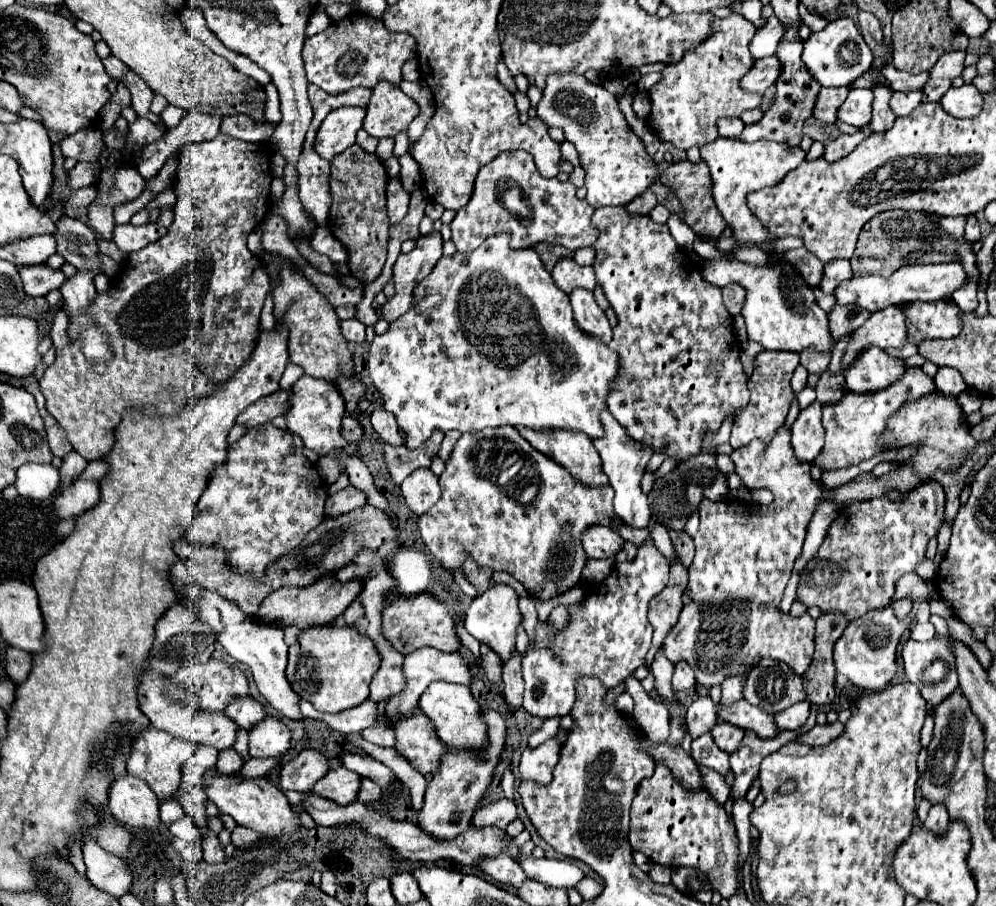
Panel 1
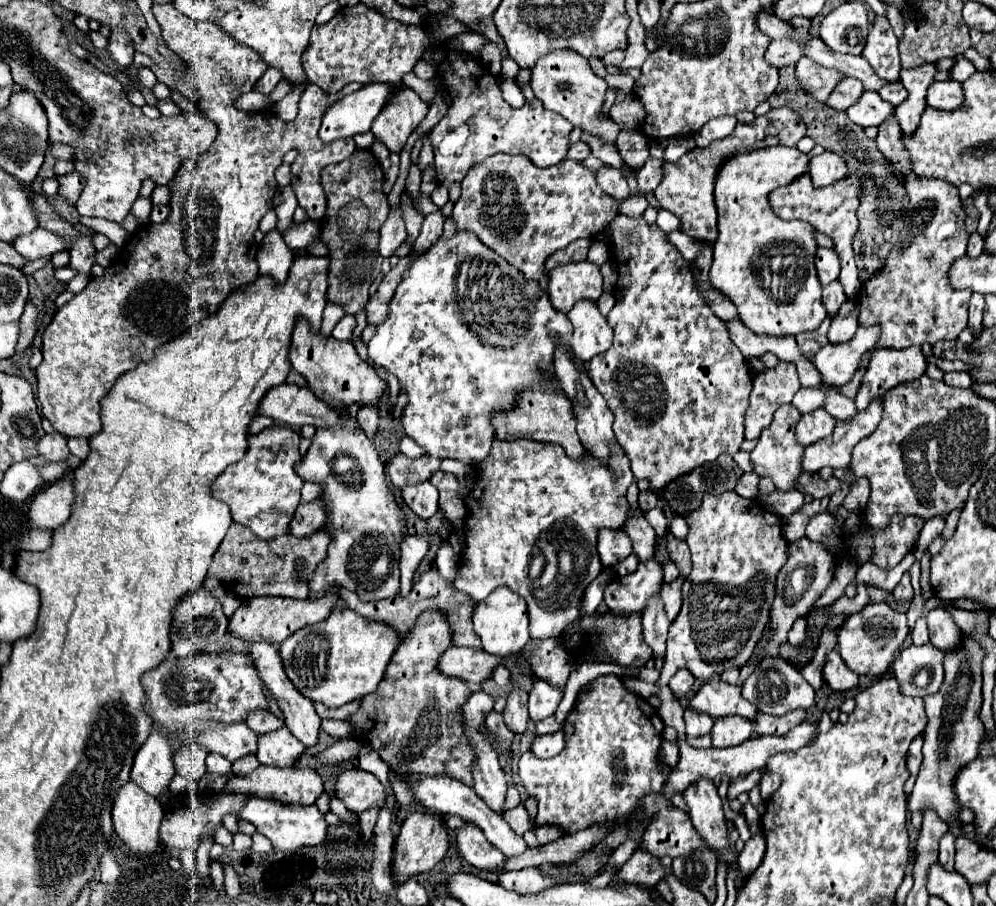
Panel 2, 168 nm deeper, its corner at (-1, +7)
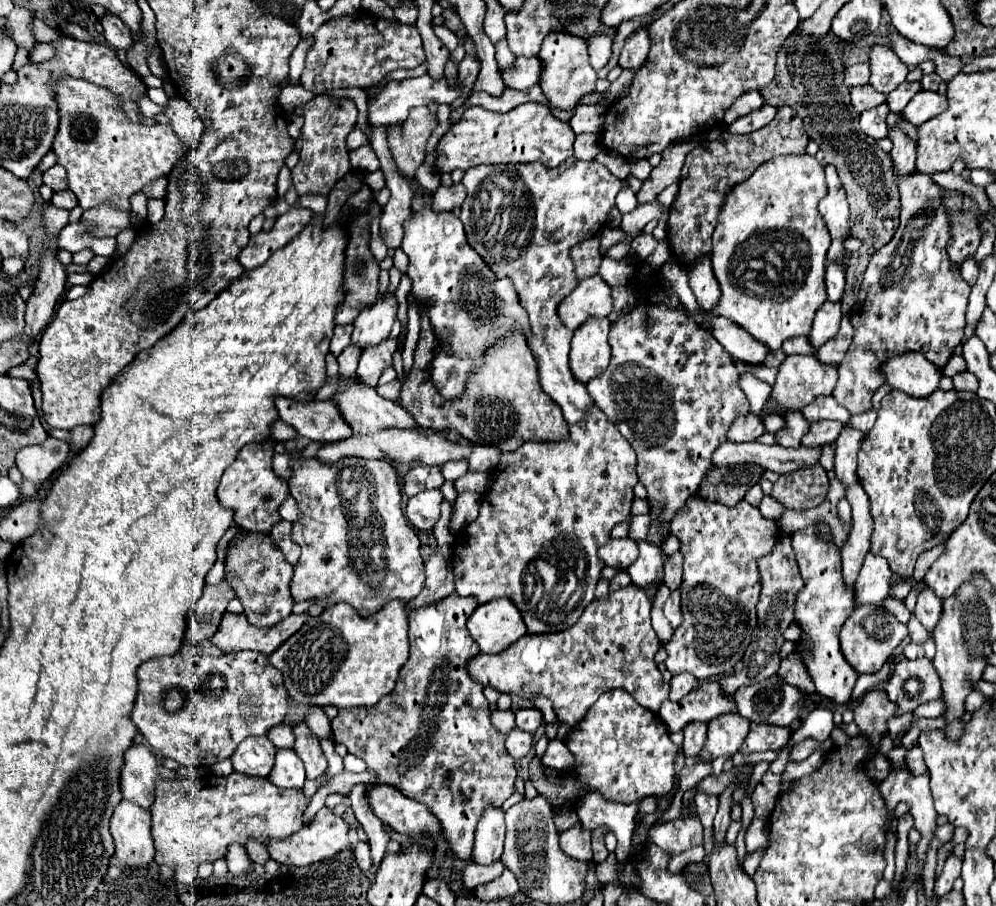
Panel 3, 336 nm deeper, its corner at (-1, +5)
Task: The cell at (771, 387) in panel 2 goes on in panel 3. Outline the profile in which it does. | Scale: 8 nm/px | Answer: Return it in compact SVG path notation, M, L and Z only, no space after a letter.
M745 414L737 418L729 428L729 442L735 442L735 444L751 442L751 440L757 440L763 432L765 432L763 422L753 414Z

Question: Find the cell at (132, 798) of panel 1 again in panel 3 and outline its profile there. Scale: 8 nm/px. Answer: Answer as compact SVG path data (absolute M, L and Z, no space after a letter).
M121 800L111 816L109 832L115 842L115 856L131 868L153 862L155 846L151 838L151 814L133 802Z

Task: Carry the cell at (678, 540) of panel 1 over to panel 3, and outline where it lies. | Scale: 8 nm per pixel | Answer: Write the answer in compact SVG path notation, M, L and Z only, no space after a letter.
M675 552L665 562L665 580L663 582L673 592L681 586L681 578L683 578L683 556L679 552Z

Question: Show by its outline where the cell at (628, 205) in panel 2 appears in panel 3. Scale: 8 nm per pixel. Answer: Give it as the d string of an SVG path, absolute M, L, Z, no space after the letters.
M645 204L645 206L637 206L633 212L627 214L627 222L621 224L621 228L627 232L627 234L633 234L637 236L643 226L651 220L659 220L663 216L663 206L661 204Z

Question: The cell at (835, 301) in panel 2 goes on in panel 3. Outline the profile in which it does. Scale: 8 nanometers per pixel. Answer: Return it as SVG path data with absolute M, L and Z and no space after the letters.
M825 302L815 320L813 320L813 328L809 332L809 342L813 342L813 350L817 352L827 340L831 340L837 330L839 330L839 322L841 322L841 304L839 302Z

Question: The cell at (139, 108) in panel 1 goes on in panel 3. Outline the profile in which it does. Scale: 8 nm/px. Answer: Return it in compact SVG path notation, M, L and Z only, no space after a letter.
M105 14L101 18L101 26L103 26L103 36L105 36L107 44L129 50L129 46L133 44L133 38L129 34L129 28L115 14Z

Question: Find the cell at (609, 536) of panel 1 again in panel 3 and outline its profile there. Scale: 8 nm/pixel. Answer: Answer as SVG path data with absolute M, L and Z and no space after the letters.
M629 538L623 540L609 540L605 546L599 548L599 558L605 562L605 566L611 566L615 570L625 570L637 560L637 544Z

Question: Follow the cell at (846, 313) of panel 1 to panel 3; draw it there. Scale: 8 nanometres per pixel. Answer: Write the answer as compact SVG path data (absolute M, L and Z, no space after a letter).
M843 316L841 320L841 328L837 332L835 338L831 338L827 344L823 344L817 350L817 358L821 364L831 364L831 366L839 366L849 344L851 344L851 336L853 336L853 328L849 322L849 316Z

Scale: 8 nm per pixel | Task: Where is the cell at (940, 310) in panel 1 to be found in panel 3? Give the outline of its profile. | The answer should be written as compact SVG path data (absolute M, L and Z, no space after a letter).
M911 174L899 180L901 194L901 224L889 244L879 248L869 262L865 280L859 290L859 304L851 312L853 342L839 366L837 386L833 388L833 398L845 406L851 414L861 414L871 408L871 398L879 386L885 384L879 368L893 356L905 352L921 352L929 362L943 368L953 354L953 348L961 344L965 328L965 308L969 286L953 270L945 246L949 242L949 216L945 206L941 206L941 188L931 182L927 174Z

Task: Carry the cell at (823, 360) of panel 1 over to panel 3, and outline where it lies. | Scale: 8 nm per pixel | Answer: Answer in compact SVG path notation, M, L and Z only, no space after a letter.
M801 336L801 338L789 338L783 344L783 352L787 356L791 356L791 354L813 354L813 348L811 348L809 340L805 336Z

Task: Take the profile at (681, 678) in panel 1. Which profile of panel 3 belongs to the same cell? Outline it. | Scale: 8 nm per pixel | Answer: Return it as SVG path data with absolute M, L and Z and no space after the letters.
M679 674L679 676L673 676L669 684L671 684L669 700L673 700L673 702L681 700L685 694L689 694L691 690L697 688L697 680L693 678L693 674Z

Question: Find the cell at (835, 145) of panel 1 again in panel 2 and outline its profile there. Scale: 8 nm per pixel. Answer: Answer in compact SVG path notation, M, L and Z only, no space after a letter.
M823 152L815 158L811 158L809 172L813 176L813 184L819 188L819 186L827 186L835 180L841 180L847 174L847 168L845 168L845 160L841 160L841 156L837 156L835 152Z

